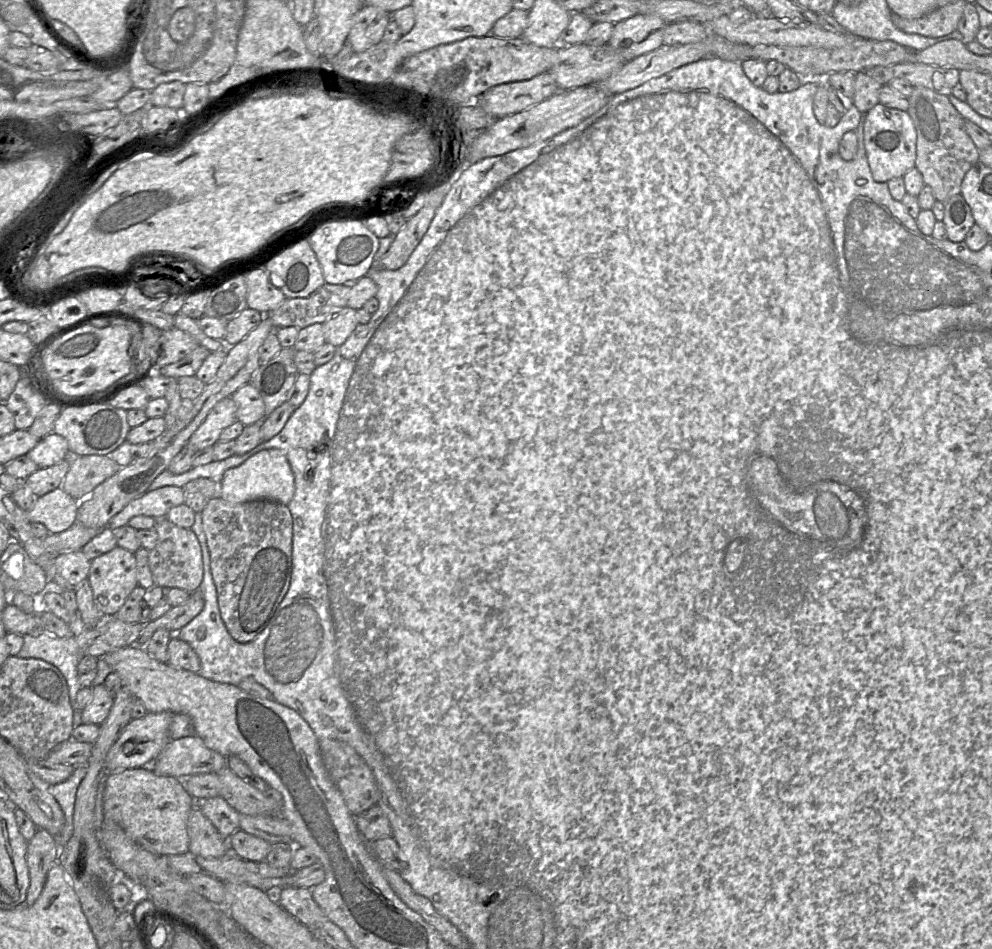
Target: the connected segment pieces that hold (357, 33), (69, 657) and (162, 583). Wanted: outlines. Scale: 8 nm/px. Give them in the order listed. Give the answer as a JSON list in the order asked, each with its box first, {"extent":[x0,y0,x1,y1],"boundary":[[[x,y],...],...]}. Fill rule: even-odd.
[{"extent":[347,6,391,53],"boundary":[[[375,6],[361,7],[347,37],[354,53],[366,51],[382,41],[391,14]]]},{"extent":[16,624,101,709],"boundary":[[[101,624],[89,629],[73,629],[73,634],[67,638],[59,638],[44,631],[38,632],[37,634],[26,634],[23,636],[23,646],[16,656],[19,658],[42,659],[58,668],[66,680],[70,702],[74,709],[76,695],[82,688],[78,677],[78,664],[85,656],[87,647],[100,635]]]},{"extent":[149,517,203,593],"boundary":[[[166,517],[157,520],[155,531],[158,542],[149,551],[149,567],[156,586],[164,589],[179,588],[193,593],[200,589],[203,580],[202,551],[197,536],[191,529],[179,527]]]}]

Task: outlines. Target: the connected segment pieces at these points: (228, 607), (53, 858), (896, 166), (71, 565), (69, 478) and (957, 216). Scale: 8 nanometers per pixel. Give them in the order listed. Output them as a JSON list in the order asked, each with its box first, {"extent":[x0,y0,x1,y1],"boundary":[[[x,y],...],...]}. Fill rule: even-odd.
[{"extent":[201,497,292,642],"boundary":[[[221,497],[209,499],[201,514],[221,618],[235,641],[251,642],[264,630],[289,589],[292,515],[287,505],[278,502],[230,503]]]},{"extent":[24,829,59,905],"boundary":[[[37,829],[27,842],[26,859],[30,883],[24,904],[32,905],[41,894],[48,871],[58,862],[59,850],[55,837],[44,829]]]},{"extent":[864,104,917,182],"boundary":[[[876,104],[866,113],[864,143],[871,174],[876,182],[903,177],[915,167],[917,137],[907,111]]]},{"extent":[54,550,91,588],"boundary":[[[81,550],[56,554],[54,564],[58,576],[66,587],[75,588],[88,579],[91,561]]]},{"extent":[61,455,120,501],"boundary":[[[107,455],[70,456],[70,467],[61,488],[75,500],[82,501],[120,469]]]},{"extent":[943,193,975,242],"boundary":[[[961,193],[950,197],[944,204],[943,223],[947,239],[962,242],[975,224],[971,209]]]}]

